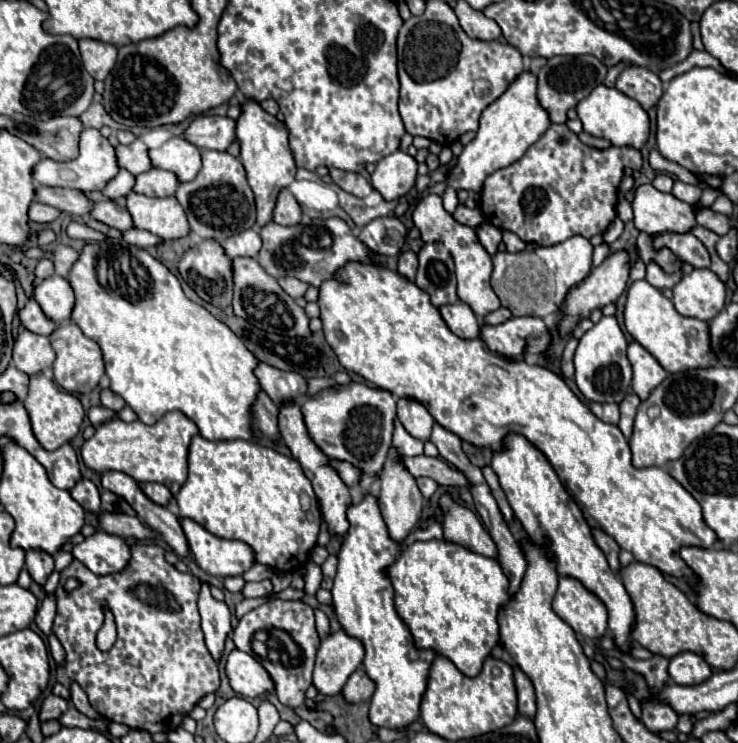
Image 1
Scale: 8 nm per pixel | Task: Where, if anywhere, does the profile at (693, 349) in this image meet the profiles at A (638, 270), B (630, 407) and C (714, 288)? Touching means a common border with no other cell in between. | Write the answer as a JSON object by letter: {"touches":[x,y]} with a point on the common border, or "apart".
{"A":{"touches":[637,280]},"B":"apart","C":{"touches":[684,314]}}

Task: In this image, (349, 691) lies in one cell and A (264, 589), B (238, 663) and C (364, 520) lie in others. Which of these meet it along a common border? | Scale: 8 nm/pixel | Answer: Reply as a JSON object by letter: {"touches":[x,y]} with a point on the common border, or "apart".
{"A":"apart","B":"apart","C":{"touches":[370,678]}}

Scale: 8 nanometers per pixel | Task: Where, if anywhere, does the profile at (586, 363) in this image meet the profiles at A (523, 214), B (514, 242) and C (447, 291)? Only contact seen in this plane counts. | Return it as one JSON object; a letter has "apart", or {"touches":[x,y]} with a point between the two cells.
{"A":"apart","B":"apart","C":"apart"}

